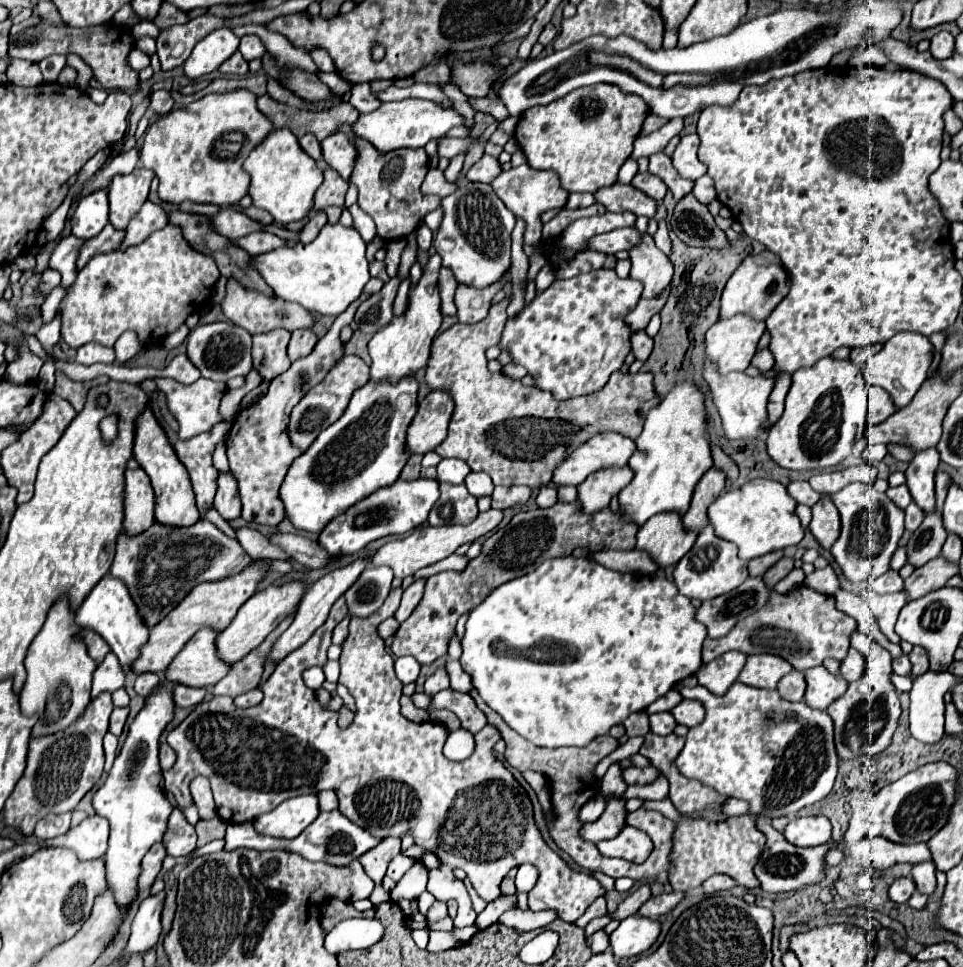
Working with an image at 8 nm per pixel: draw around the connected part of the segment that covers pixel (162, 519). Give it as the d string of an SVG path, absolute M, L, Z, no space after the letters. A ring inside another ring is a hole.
M151 403L145 405L143 413L135 419L135 447L133 457L137 463L145 469L145 473L151 477L151 485L155 487L157 505L155 505L155 519L163 525L173 527L187 527L199 519L199 511L195 505L195 493L191 487L191 477L187 467L179 461L167 433L155 419L155 413L151 409Z

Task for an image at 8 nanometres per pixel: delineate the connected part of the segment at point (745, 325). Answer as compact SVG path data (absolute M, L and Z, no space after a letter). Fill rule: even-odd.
M743 315L721 319L705 335L705 357L717 367L719 375L745 371L757 351L763 331L763 321Z

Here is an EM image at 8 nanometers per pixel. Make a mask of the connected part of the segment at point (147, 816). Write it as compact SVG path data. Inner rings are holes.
M163 679L157 691L145 699L145 707L133 719L125 745L117 755L105 785L93 797L93 807L97 815L109 819L111 825L109 849L105 853L107 881L109 881L107 885L109 889L113 889L119 905L135 901L141 859L151 849L153 843L161 841L167 829L167 817L173 809L161 785L163 773L159 765L159 737L175 713L175 701L173 701L175 687L177 683Z

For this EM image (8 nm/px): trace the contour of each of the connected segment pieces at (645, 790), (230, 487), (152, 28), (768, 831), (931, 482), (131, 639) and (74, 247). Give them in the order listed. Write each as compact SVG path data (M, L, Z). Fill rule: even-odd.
M659 777L651 785L627 787L627 791L623 793L625 799L631 799L631 797L639 797L639 799L665 799L667 795L669 795L669 783L667 783L665 777Z
M231 471L219 473L217 479L217 495L215 495L215 509L221 513L223 519L235 519L239 517L239 509L241 509L241 497L239 497L239 489L237 489L237 479L233 477Z
M141 21L132 26L132 34L135 40L138 40L143 36L150 36L154 39L157 39L159 33L159 28L150 21Z
M757 819L759 829L767 835L767 845L763 855L759 857L759 863L755 865L755 875L761 881L761 889L767 893L785 893L785 891L795 891L805 885L815 885L825 879L825 857L827 851L837 847L837 843L827 843L827 845L817 845L817 847L797 847L785 839L783 833L775 831L769 823L769 819Z
M937 447L913 451L913 459L905 471L907 487L911 491L913 501L925 511L935 511L935 471L939 467L939 451Z
M105 575L95 585L95 589L87 595L87 599L79 607L79 611L75 613L75 625L77 627L91 629L91 631L99 633L109 643L111 651L115 651L115 655L119 657L119 663L121 663L125 675L133 675L131 665L141 655L141 647L149 639L149 629L143 625L143 621L141 621L141 617L135 609L135 603L129 597L131 595L129 595L127 587L119 579L113 579L113 577Z
M69 233L59 245L57 245L57 249L53 251L53 255L51 255L51 259L49 259L49 267L51 269L57 269L61 275L63 275L63 281L61 281L61 285L73 285L73 281L77 279L77 273L79 273L79 269L77 269L77 257L79 257L79 249L83 247L83 239L79 239L79 237L75 237L73 233Z

